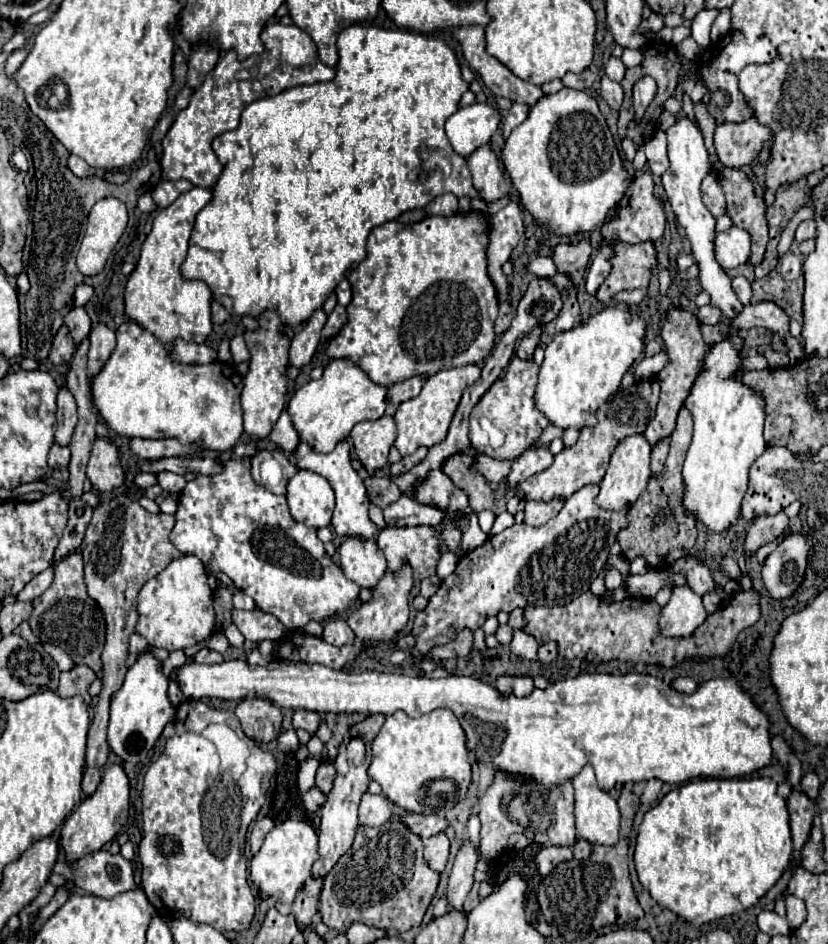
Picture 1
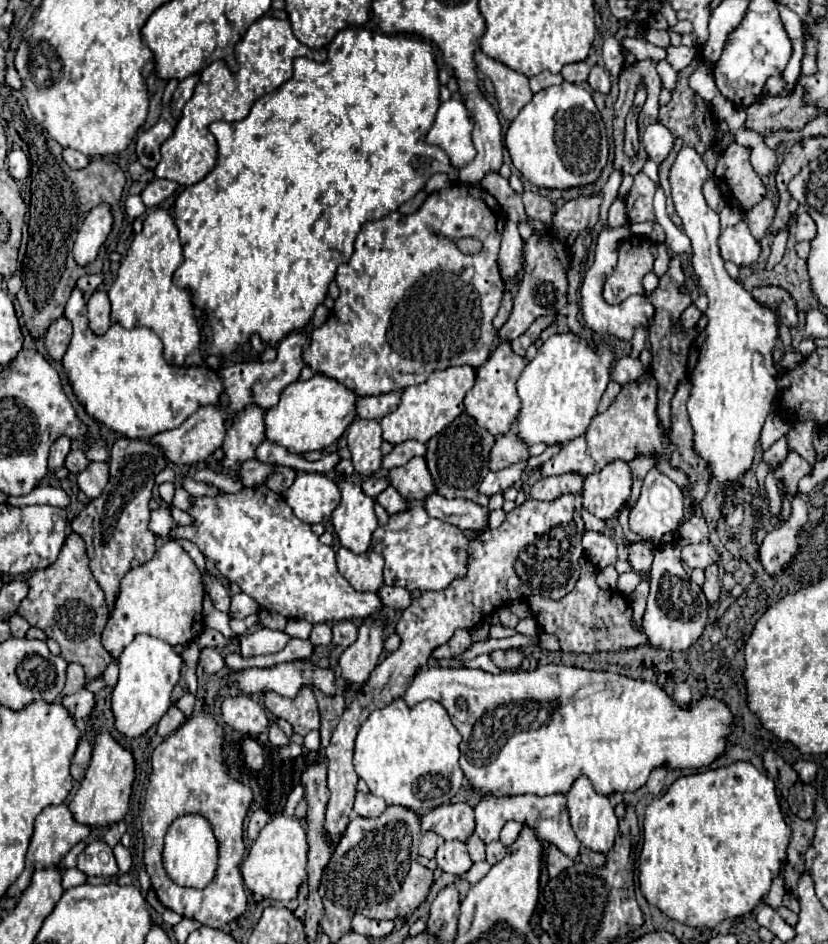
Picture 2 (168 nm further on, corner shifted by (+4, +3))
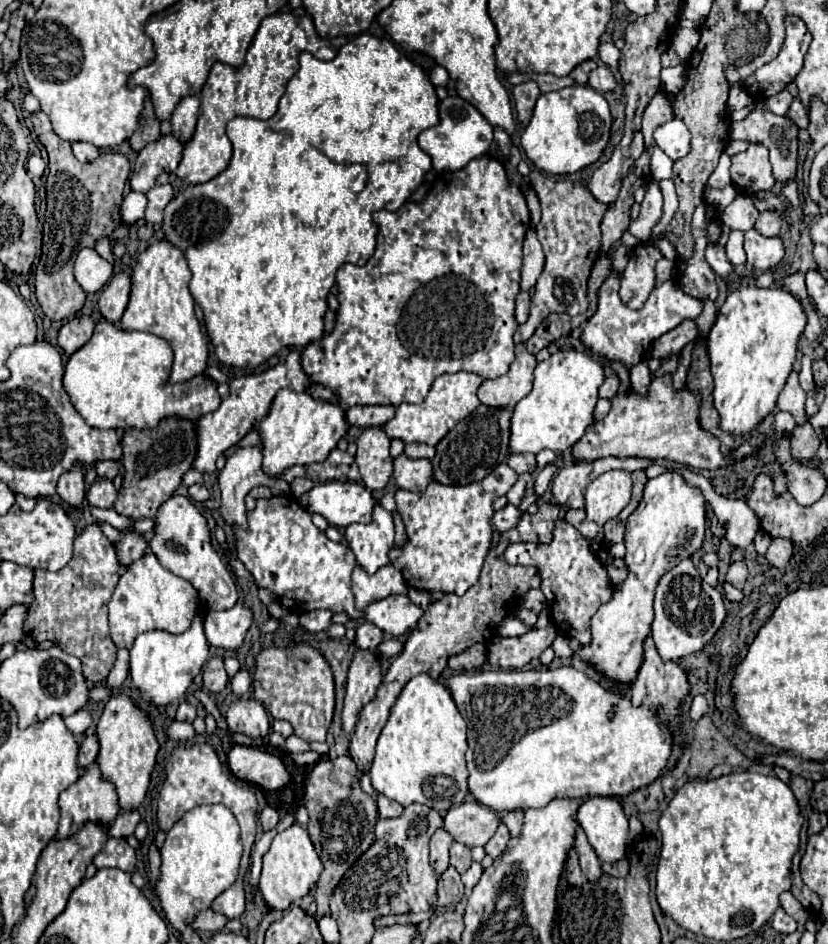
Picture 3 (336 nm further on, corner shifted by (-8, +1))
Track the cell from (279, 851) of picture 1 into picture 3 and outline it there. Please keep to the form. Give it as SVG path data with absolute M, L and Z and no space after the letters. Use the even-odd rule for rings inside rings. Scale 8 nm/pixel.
M292 824L290 828L274 836L270 850L262 856L262 876L260 876L262 898L270 908L286 910L294 900L300 900L310 892L310 888L318 882L320 872L322 862L310 842L308 830L300 824Z

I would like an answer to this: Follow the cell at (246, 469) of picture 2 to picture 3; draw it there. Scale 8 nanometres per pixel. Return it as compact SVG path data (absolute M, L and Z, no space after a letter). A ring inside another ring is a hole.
M334 448L324 462L310 464L310 466L294 466L282 474L282 480L292 482L296 476L310 478L316 484L330 482L330 480L348 480L348 482L360 482L360 472L356 466L356 460L338 448Z

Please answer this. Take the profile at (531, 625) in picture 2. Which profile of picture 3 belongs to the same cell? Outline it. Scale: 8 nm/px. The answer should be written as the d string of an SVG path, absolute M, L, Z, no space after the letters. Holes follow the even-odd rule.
M532 588L532 590L528 590L528 592L522 596L522 606L534 610L536 614L542 612L544 604L546 604L546 598L544 598L544 594L542 594L540 588Z

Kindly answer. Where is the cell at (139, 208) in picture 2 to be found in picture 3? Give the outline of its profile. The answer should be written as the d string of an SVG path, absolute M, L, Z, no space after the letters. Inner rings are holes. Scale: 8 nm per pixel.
M130 192L122 206L120 206L120 216L122 216L122 222L126 224L136 224L138 220L142 220L142 214L146 210L146 194L140 194L140 192Z

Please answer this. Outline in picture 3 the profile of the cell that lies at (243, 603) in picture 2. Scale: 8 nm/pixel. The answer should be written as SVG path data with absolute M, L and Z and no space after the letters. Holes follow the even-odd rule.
M236 604L228 610L208 612L204 628L210 646L218 646L224 650L238 650L250 624L252 624L252 612Z

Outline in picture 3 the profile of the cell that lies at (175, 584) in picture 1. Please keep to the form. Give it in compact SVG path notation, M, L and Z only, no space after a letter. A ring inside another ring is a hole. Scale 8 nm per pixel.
M148 550L140 560L126 566L114 594L108 602L110 608L110 636L118 648L130 648L134 638L146 630L170 630L180 634L190 626L190 618L200 610L200 598L194 586L184 578L162 568L158 558Z

